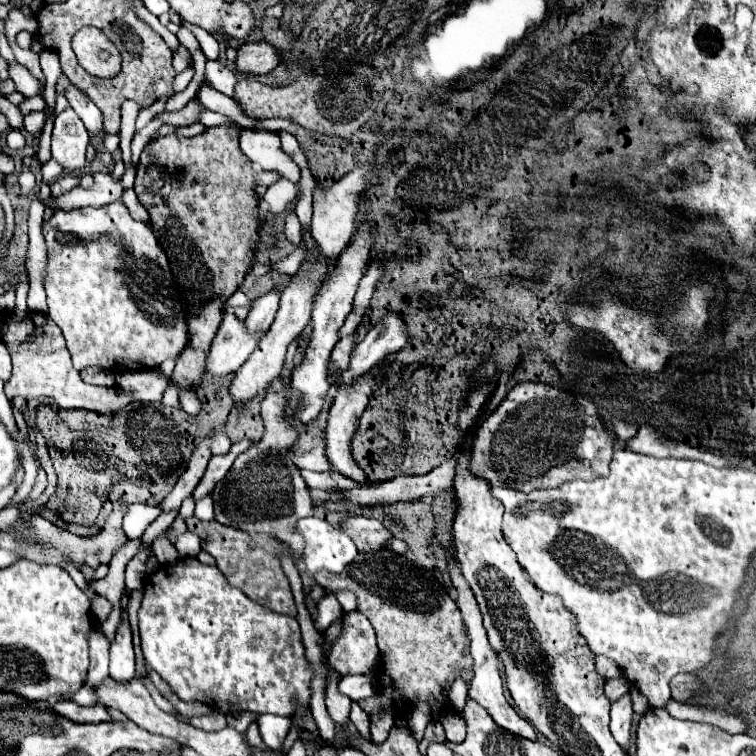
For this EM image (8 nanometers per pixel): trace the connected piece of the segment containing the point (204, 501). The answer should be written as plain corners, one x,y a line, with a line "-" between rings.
206,495
206,497
202,497
202,499
196,501
196,513
194,515
200,517
200,519
206,519
206,521
210,521
214,517
214,501
212,501
212,495

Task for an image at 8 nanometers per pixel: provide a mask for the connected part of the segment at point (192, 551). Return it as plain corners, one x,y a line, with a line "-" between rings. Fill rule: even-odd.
190,531
180,535
176,545
178,545
180,557
196,557
200,553
200,539
196,539
196,535
192,535

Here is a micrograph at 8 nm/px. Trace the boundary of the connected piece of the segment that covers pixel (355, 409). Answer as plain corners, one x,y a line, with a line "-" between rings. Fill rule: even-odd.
378,365
378,367
372,367
366,375
360,375
356,379
350,379
344,387
338,389
338,395
334,397
334,403
328,411
328,423
326,423
326,431
324,431
324,445
326,445
326,457
328,461
332,463
334,471
338,471
342,477
348,477
360,485
366,485
366,475
364,471
354,463
352,459
352,453
350,453
350,441
358,429
358,419
360,415
364,413
366,405
368,405
368,399
370,395
382,385
386,377
386,369
384,365

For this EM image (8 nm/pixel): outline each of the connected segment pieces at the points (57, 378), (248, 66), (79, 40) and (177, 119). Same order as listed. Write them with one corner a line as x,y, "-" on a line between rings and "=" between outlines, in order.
28,311
22,321
14,321
10,315
2,321
2,341
12,355
12,377
6,381
4,391
8,399
24,397
50,397
62,409
88,409
96,413
116,413
132,403
132,397
118,387
100,387
82,383
78,371
74,369
64,337
52,319
46,319
38,313
=
244,43
238,49
236,67
244,73
270,73
280,63
280,53
272,43
=
82,27
71,41
80,65
100,77
114,77
120,73
122,55
116,45
96,27
=
192,99
182,111
166,113
166,115
162,115
162,119
164,119
166,125
180,125
180,127
184,127
184,125
192,125
200,111
204,111
204,107
196,99

